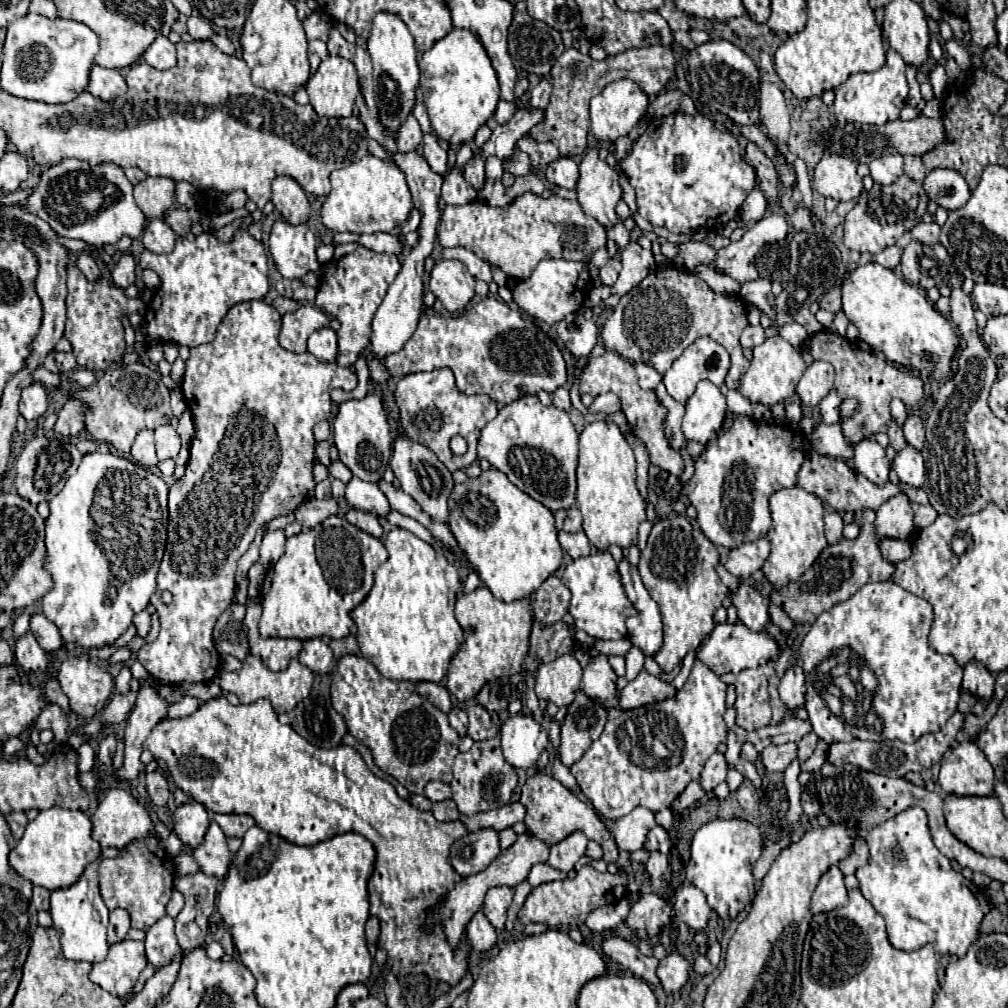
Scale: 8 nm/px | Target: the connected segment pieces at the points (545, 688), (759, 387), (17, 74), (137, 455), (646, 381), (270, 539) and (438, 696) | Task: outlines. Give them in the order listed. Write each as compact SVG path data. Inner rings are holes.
M573 654L555 658L537 670L535 694L539 700L553 702L557 708L569 706L579 692L581 666Z
M781 336L767 338L761 346L757 346L753 350L753 360L751 360L749 370L741 376L739 392L755 404L775 406L795 394L795 386L797 386L801 374L805 372L805 368L807 368L807 364L803 362L801 352L797 348L793 348L787 340L783 340Z
M27 14L7 28L1 88L17 98L45 104L71 102L87 88L97 52L99 38L89 26L63 18L49 20L39 14Z
M141 430L131 446L131 456L141 466L157 466L159 460L155 456L155 442L153 442L153 430Z
M637 362L635 370L637 370L637 378L639 378L641 388L657 388L657 384L661 382L661 374L657 374L655 368L651 368L649 364Z
M275 530L275 532L269 532L265 534L263 542L261 542L261 548L259 548L259 562L265 566L265 568L271 568L279 556L285 552L285 534L281 530Z
M419 682L417 684L417 692L421 696L427 694L427 700L431 700L431 704L435 704L437 708L441 708L445 714L449 714L453 710L451 696L449 696L449 692L443 686L433 684L433 682Z

